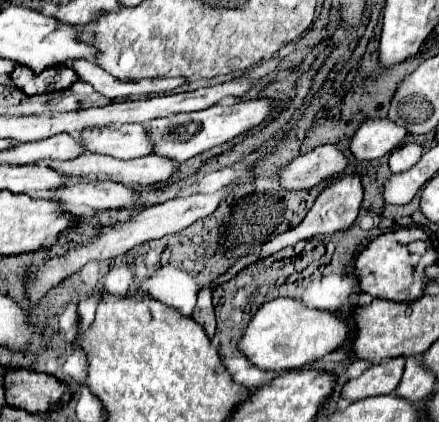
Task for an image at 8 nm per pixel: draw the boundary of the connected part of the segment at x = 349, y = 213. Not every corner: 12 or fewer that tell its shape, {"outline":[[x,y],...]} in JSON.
{"outline":[[343,176],[317,196],[297,228],[279,234],[259,254],[237,260],[227,276],[257,258],[313,238],[349,230],[363,186]]}

